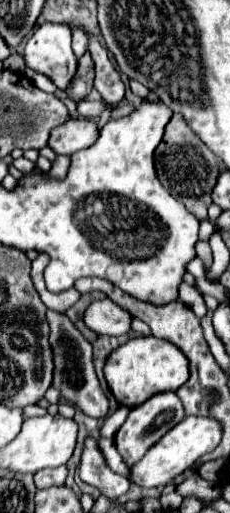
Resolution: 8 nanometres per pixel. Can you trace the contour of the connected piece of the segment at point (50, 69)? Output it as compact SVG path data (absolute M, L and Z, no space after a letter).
M43 23L25 45L27 67L49 77L59 89L67 89L75 75L77 57L71 49L67 23Z

